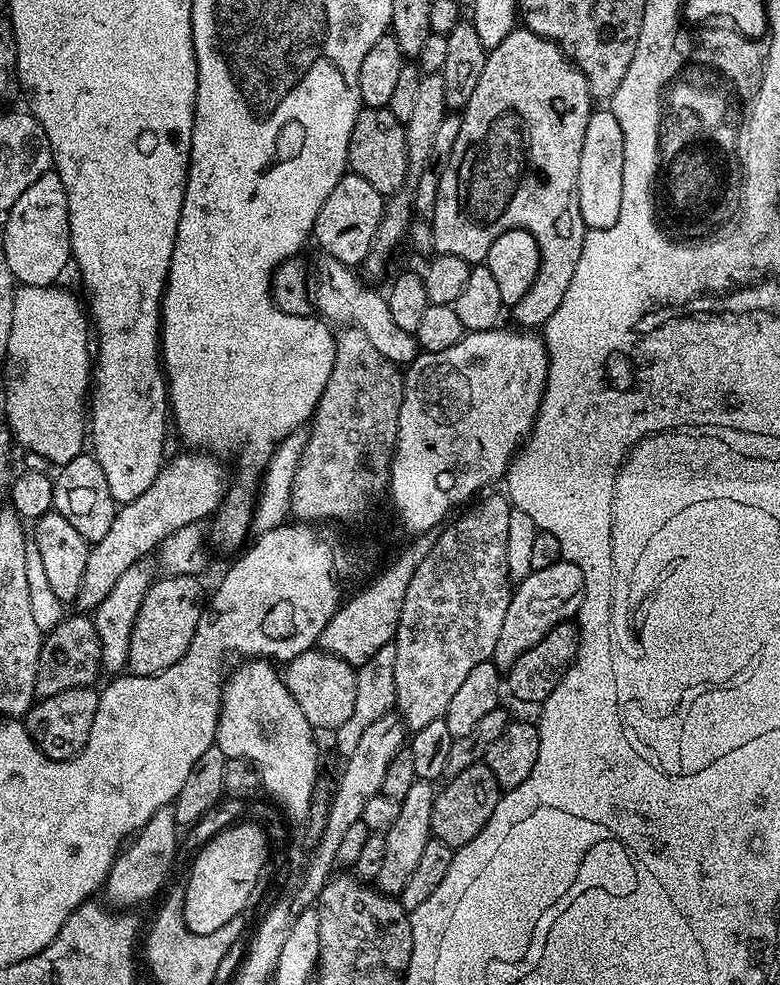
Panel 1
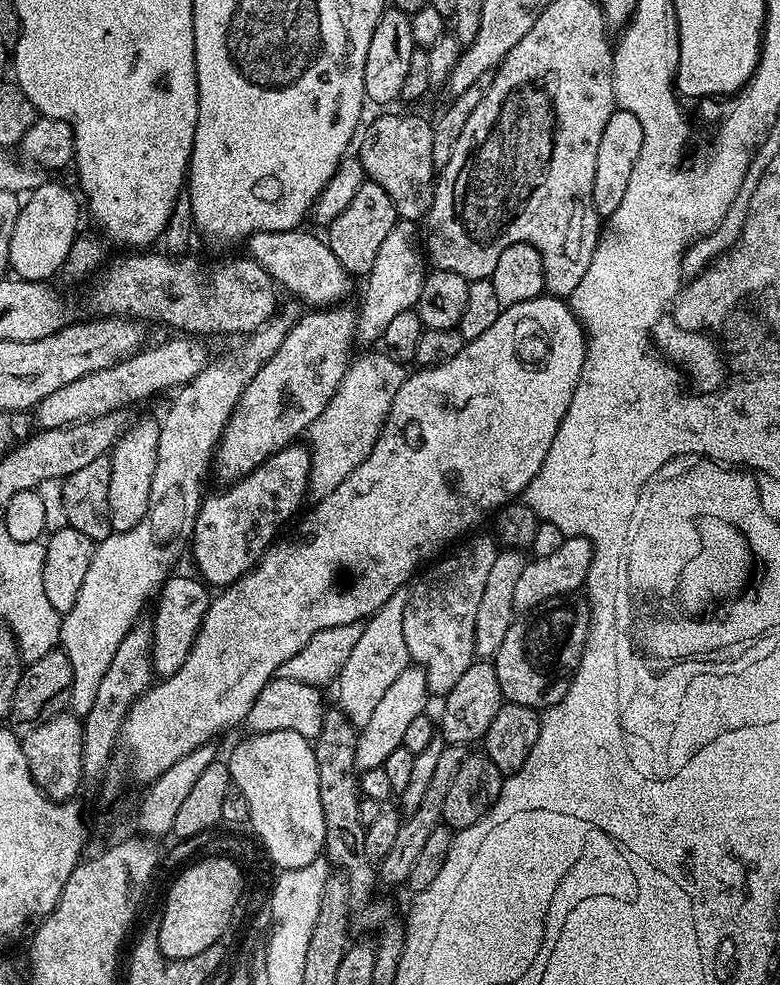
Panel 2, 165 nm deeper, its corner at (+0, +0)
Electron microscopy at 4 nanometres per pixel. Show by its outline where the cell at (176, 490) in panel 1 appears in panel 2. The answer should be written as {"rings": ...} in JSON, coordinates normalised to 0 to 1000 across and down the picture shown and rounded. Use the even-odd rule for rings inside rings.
{"rings":[[[422,311],[409,315],[395,315],[376,329],[374,334],[367,339],[362,351],[351,355],[351,359],[321,384],[315,396],[305,404],[300,416],[292,425],[292,431],[287,440],[282,442],[282,449],[274,460],[274,483],[282,489],[308,487],[315,481],[321,481],[336,469],[341,469],[351,460],[368,455],[381,445],[394,440],[396,432],[418,416],[423,404],[433,396],[438,384],[446,378],[446,371],[454,364],[451,349],[458,348],[456,327],[458,318],[451,317],[446,311]]]}

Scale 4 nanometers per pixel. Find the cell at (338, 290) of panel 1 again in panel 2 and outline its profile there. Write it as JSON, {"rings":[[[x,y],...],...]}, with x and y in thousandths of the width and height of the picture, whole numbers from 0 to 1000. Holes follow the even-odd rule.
{"rings":[[[391,234],[372,236],[328,236],[315,245],[317,259],[328,264],[346,278],[360,293],[376,296],[395,311],[409,315],[435,310],[451,296],[453,281],[428,262],[428,254],[423,254],[419,243],[404,240]]]}

